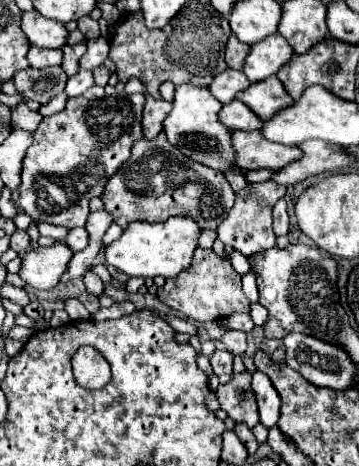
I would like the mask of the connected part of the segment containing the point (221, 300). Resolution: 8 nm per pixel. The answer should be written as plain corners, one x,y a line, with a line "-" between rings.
196,248
192,266
178,274
176,280
168,280
162,288
158,288
158,298
168,308
194,318
200,324
226,318
234,312
250,312
250,302
242,292
242,276
232,268
228,260
220,260
214,250
206,248

